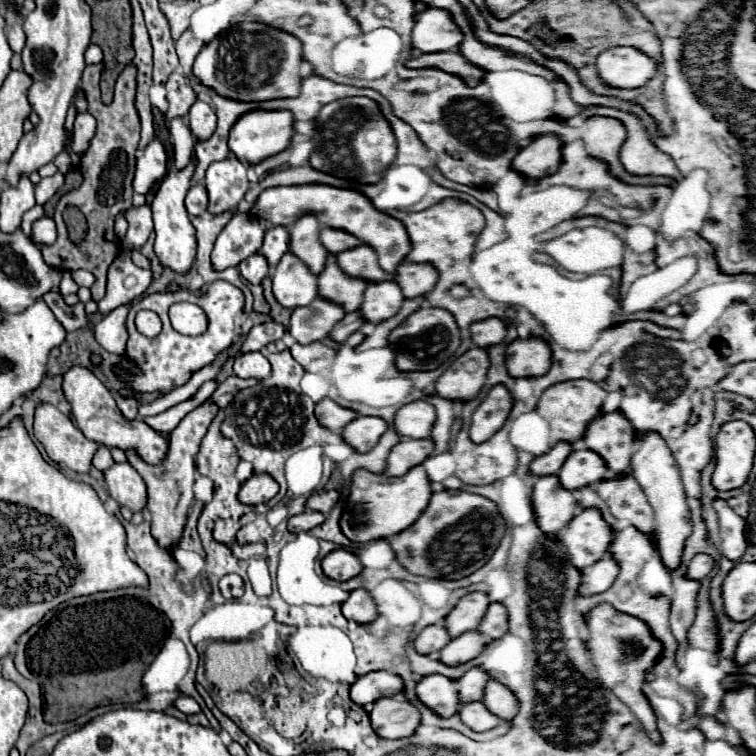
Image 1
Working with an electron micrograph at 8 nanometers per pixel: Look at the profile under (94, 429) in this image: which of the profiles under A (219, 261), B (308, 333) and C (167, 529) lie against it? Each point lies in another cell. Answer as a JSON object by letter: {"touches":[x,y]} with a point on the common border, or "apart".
{"A":"apart","B":"apart","C":{"touches":[148,462]}}

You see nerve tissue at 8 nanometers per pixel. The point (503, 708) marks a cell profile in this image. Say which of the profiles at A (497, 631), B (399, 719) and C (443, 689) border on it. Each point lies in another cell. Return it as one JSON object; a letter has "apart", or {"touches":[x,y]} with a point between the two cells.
{"A":"apart","B":"apart","C":"apart"}

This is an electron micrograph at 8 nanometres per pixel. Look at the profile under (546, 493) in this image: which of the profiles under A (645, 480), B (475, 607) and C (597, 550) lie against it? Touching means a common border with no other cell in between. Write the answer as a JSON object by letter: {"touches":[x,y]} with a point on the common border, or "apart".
{"A":"apart","B":"apart","C":{"touches":[567,524]}}

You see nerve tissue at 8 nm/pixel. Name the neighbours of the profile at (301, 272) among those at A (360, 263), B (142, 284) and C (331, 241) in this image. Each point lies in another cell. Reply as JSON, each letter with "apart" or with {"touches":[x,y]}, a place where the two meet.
{"A":"apart","B":"apart","C":"apart"}

